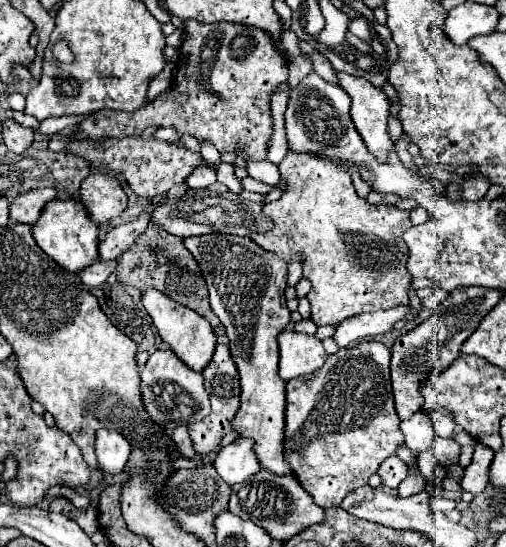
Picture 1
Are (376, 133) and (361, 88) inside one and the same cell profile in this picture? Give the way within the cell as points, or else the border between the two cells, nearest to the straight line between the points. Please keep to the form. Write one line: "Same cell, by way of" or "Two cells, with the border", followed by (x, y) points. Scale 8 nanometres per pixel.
Same cell, by way of (369, 123)

